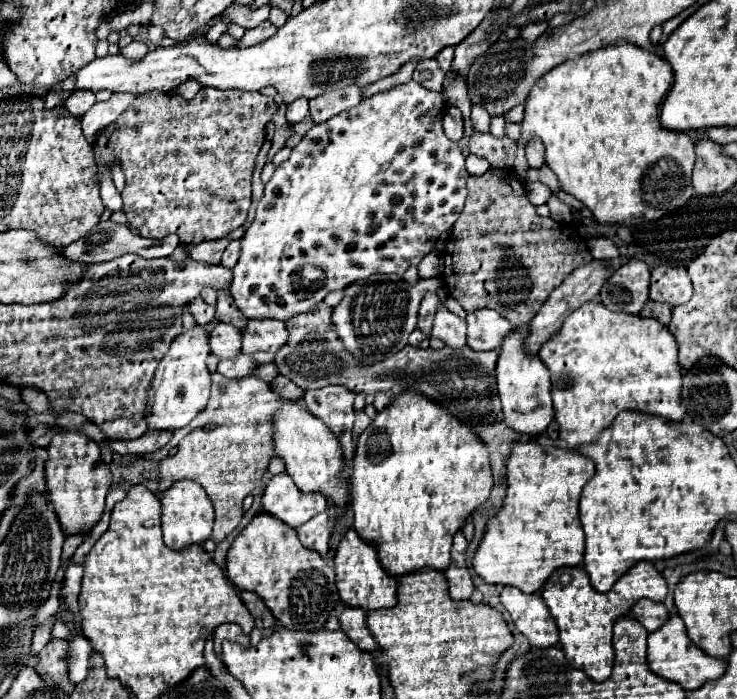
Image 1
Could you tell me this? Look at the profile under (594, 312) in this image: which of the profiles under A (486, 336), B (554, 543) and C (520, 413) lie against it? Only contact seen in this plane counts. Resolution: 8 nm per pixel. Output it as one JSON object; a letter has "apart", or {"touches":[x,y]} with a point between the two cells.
{"A":"apart","B":{"touches":[569,448]},"C":{"touches":[550,384]}}

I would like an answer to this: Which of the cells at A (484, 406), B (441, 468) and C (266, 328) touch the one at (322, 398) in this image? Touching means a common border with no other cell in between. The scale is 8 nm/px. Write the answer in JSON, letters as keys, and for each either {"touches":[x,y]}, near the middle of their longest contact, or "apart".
{"A":{"touches":[333,384]},"B":{"touches":[352,458]},"C":"apart"}

